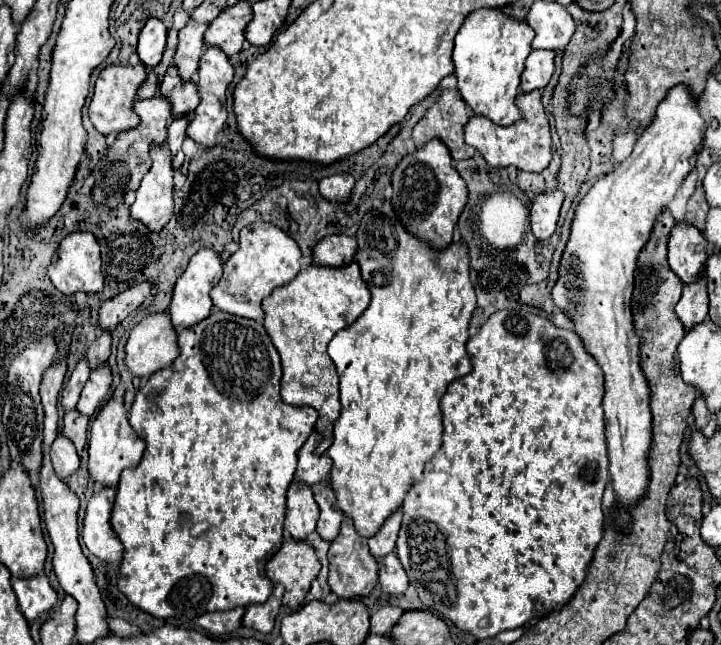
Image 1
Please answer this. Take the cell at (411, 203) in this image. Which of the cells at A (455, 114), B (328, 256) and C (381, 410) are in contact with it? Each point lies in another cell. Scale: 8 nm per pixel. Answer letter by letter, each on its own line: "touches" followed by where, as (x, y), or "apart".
A: touches (443, 142)
B: apart
C: touches (411, 233)

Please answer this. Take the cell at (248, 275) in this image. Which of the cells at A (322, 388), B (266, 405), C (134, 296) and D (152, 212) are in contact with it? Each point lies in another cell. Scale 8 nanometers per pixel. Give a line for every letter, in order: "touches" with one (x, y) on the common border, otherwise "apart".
A: touches (273, 290)
B: touches (236, 314)
C: apart
D: apart

